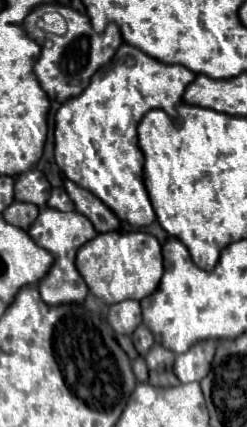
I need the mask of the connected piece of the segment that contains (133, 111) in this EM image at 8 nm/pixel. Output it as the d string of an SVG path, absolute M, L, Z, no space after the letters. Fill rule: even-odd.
M121 44L115 56L101 66L89 86L75 98L69 98L55 112L55 162L61 172L77 186L95 194L119 220L131 226L149 226L155 220L153 206L143 186L143 152L137 146L139 120L153 108L165 110L171 118L178 117L177 104L181 102L183 90L195 80L195 74L179 64L163 64L135 46Z

